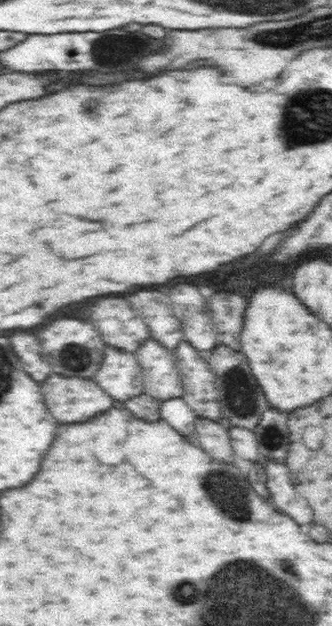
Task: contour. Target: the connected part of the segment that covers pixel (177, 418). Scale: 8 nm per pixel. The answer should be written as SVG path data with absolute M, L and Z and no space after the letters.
M183 399L165 400L160 404L160 416L173 430L183 438L193 439L195 420L198 418Z

